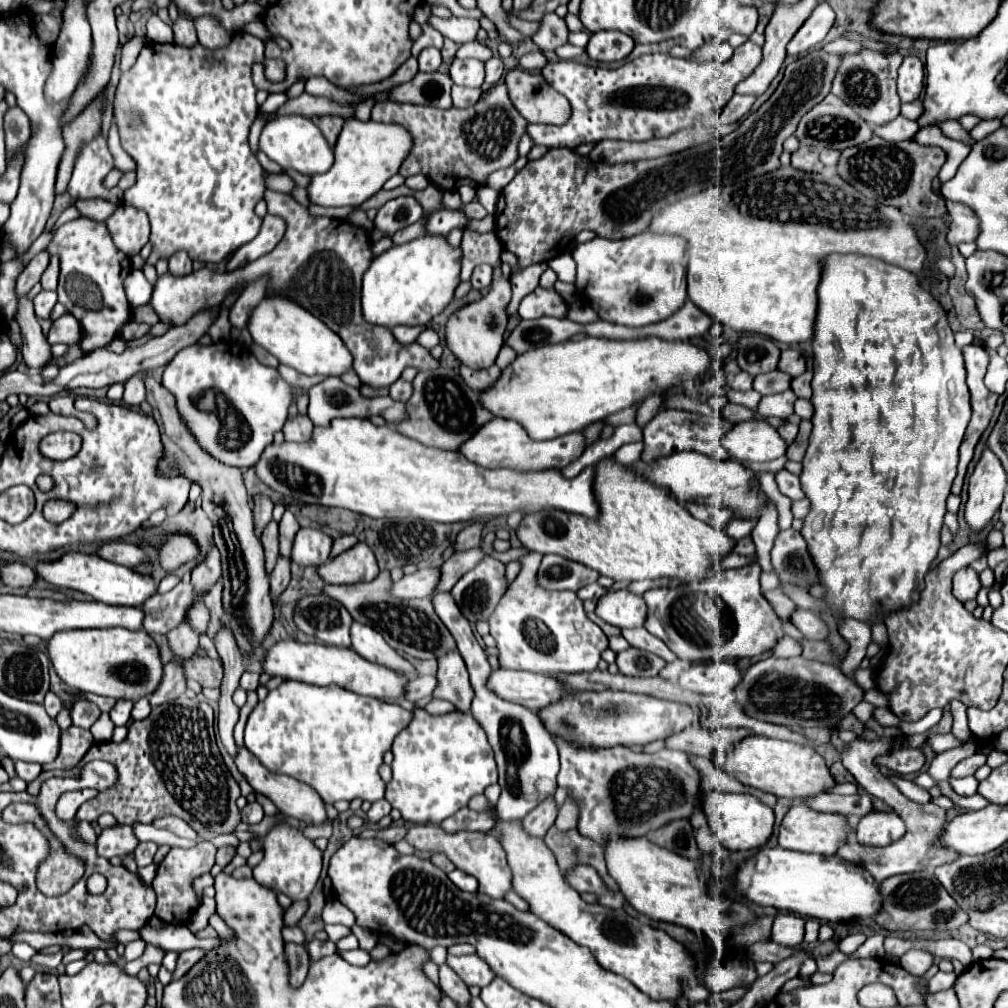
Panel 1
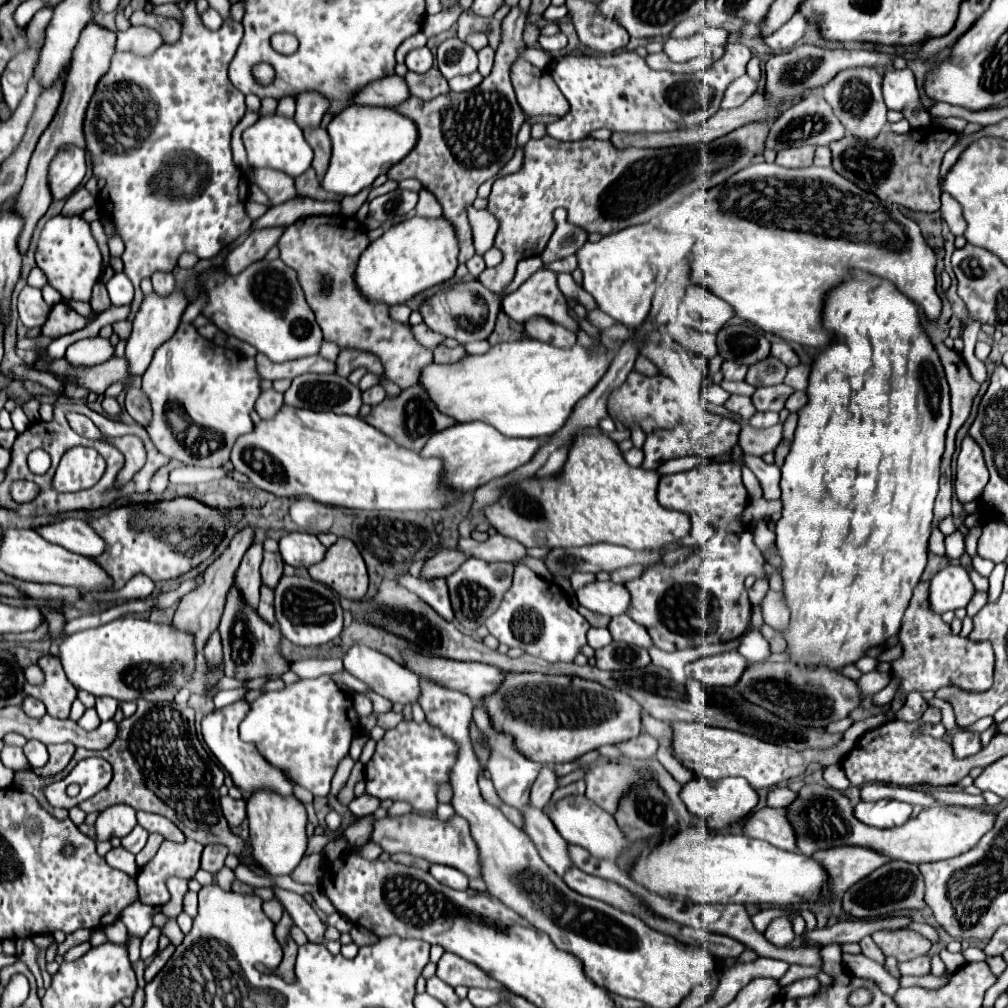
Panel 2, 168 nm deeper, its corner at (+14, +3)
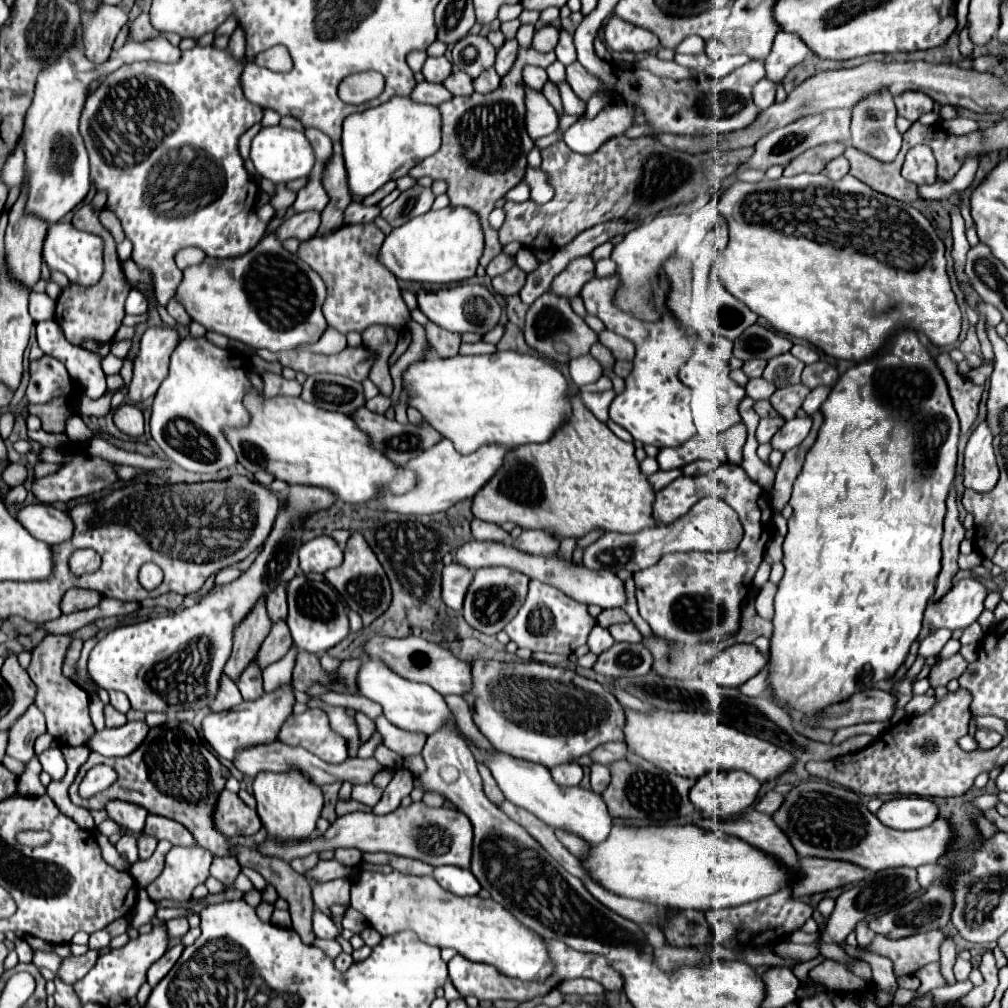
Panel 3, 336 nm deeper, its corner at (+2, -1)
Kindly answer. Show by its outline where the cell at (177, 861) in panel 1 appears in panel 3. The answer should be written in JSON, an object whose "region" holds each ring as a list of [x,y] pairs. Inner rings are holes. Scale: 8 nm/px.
{"region":[[[174,846],[166,854],[166,866],[162,874],[146,888],[152,902],[172,900],[172,902],[190,902],[192,890],[206,882],[210,876],[212,852],[200,846],[184,848]]]}

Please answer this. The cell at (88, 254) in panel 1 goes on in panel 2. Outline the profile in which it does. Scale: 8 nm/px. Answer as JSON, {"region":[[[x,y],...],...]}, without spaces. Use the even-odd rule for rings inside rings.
{"region":[[[54,216],[46,222],[36,250],[36,264],[48,276],[48,284],[54,286],[62,298],[90,300],[92,286],[100,278],[102,256],[98,244],[90,232],[90,224],[80,216]]]}

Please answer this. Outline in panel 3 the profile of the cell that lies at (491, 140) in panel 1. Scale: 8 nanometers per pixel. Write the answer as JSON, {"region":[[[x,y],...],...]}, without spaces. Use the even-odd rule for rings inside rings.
{"region":[[[532,46],[518,48],[518,58],[512,70],[502,78],[500,88],[488,94],[454,96],[452,100],[438,106],[442,114],[442,146],[436,154],[416,164],[408,174],[418,180],[430,176],[432,180],[444,180],[448,184],[450,206],[466,206],[478,214],[484,230],[484,254],[480,266],[488,266],[502,250],[498,234],[488,224],[488,214],[494,210],[494,202],[502,198],[524,178],[526,156],[534,148],[532,138],[526,132],[526,88],[522,82],[522,70],[526,64],[550,66],[556,60],[554,52],[534,52]]]}

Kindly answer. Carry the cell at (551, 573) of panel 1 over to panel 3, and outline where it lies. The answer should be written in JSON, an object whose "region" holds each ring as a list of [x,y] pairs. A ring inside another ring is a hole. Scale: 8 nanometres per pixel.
{"region":[[[702,498],[700,502],[690,508],[688,514],[678,518],[676,522],[668,526],[656,526],[646,528],[638,534],[618,534],[618,532],[606,532],[600,536],[594,544],[584,548],[582,562],[590,570],[610,570],[610,572],[638,572],[648,566],[654,566],[662,556],[672,552],[724,552],[734,550],[742,540],[742,524],[736,516],[736,512],[720,498]]]}

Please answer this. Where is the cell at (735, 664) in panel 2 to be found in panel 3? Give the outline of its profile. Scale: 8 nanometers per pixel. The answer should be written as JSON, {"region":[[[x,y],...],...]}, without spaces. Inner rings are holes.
{"region":[[[734,644],[722,650],[706,670],[706,678],[718,686],[738,688],[752,676],[756,676],[766,664],[766,658],[754,648],[754,644]]]}

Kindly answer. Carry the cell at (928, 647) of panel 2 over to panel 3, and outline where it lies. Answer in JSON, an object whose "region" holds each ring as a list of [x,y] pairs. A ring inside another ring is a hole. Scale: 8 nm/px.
{"region":[[[954,654],[954,656],[950,656],[950,658],[940,658],[940,656],[936,656],[936,662],[932,664],[930,674],[928,674],[930,686],[932,686],[932,688],[946,686],[950,680],[958,678],[966,668],[968,668],[968,662],[964,660],[962,654]]]}

